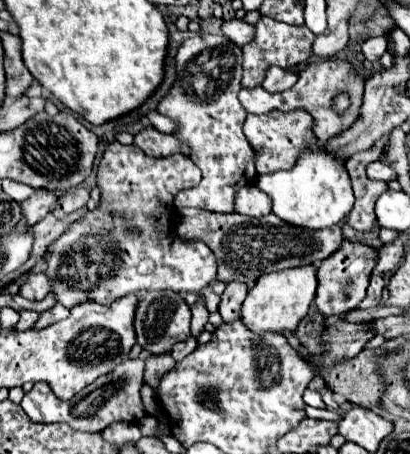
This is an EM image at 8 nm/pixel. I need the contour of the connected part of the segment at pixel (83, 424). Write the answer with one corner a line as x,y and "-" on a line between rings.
127,359
121,365
117,365
111,373
99,377
91,385
87,385
83,391
77,393
77,397
69,401
61,401
53,395
47,383
35,383
29,393
25,393
21,407
29,415
31,421
37,423
67,423
77,431
87,433
101,433
107,425
113,421
127,421
127,423
139,423
147,413
141,405
139,387
143,383
143,359

